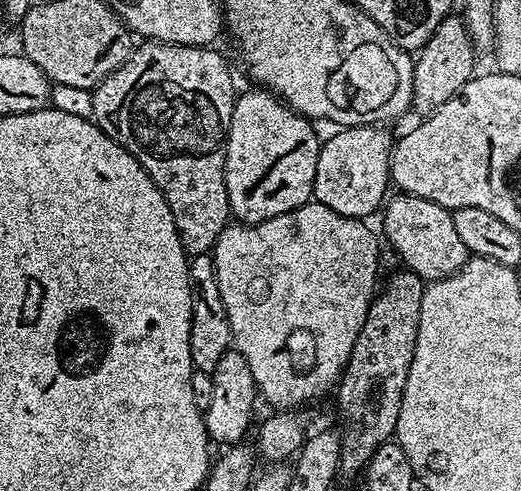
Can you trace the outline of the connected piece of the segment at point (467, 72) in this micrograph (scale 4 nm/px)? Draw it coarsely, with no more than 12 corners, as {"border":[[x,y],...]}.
{"border":[[463,17],[444,18],[412,63],[412,110],[427,116],[474,77]]}

